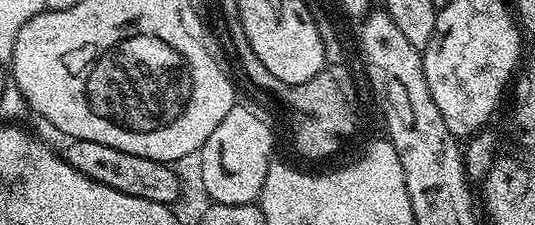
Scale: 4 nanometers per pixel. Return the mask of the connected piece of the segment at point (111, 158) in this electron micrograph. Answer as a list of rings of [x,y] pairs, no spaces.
[[[89,139],[68,140],[67,146],[61,149],[61,155],[75,171],[81,171],[89,179],[97,183],[105,183],[105,187],[113,187],[113,191],[121,191],[125,195],[137,195],[137,199],[149,199],[153,203],[174,206],[179,197],[179,177],[170,164],[145,159],[141,155],[129,155],[129,151],[117,151],[117,147],[105,147],[105,143],[89,143]]]

